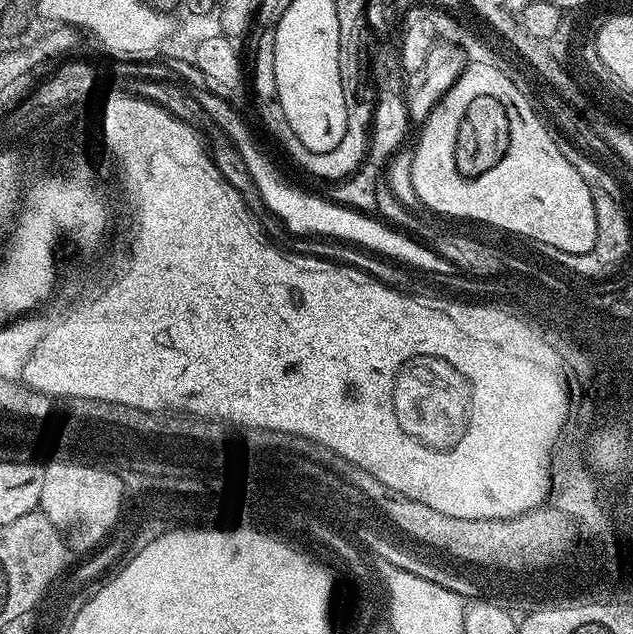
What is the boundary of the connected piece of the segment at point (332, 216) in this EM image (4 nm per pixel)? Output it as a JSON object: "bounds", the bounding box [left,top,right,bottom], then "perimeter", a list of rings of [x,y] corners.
{"bounds":[204,95,395,254],"perimeter":[[[205,95],[204,108],[212,115],[214,123],[220,127],[223,135],[230,137],[242,158],[257,177],[256,185],[262,194],[265,206],[273,217],[277,216],[292,232],[309,232],[312,236],[337,236],[340,240],[349,240],[349,245],[359,246],[372,254],[379,254],[382,250],[394,250],[395,227],[389,226],[383,219],[373,218],[371,215],[358,212],[355,208],[345,208],[343,204],[333,204],[331,199],[311,196],[308,192],[299,192],[291,188],[284,180],[272,180],[272,168],[266,157],[260,153],[256,140],[250,129],[244,125],[244,120],[235,112],[233,105],[221,96]]]}

